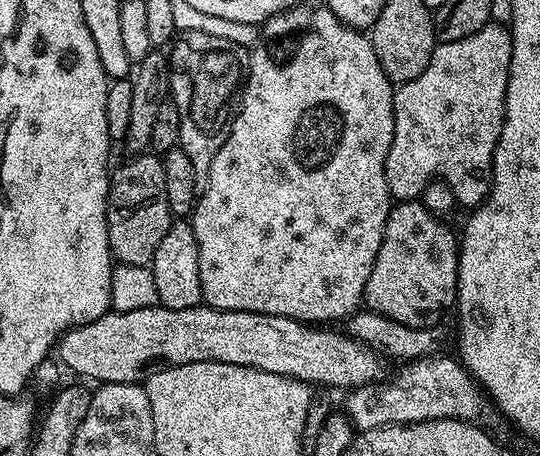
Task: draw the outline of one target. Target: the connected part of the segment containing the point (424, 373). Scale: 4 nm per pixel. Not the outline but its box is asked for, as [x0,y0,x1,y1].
[342,353,502,432]

